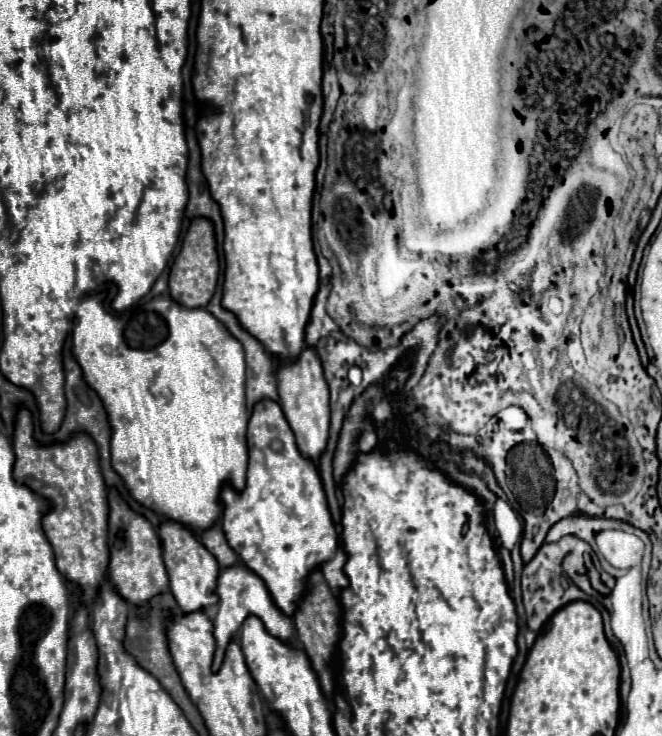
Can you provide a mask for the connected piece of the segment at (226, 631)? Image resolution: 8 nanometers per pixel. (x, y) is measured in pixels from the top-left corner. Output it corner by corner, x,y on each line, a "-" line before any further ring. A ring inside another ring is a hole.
231,565
221,569
219,577
217,577
217,595
219,595
219,603
217,603
217,615
215,615
215,639
217,639
217,651
215,651
215,661
213,661
213,671
219,669
221,661
223,661
223,653
227,643
233,639
233,635
237,633
241,621
245,621
245,617
257,615
267,631
283,641
289,641
293,637
293,623
289,617
285,617
275,605
273,599
269,597
269,591
265,589
265,583
261,581
261,577
257,577
257,573
249,571
247,567
241,565

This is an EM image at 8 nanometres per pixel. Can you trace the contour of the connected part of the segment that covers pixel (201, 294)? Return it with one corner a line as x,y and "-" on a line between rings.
197,217
191,221
187,235
183,237
183,245
179,255
175,257
169,271
169,293
175,301
185,307
205,307
215,293
217,277
219,277
219,257
215,249
215,227
209,219

